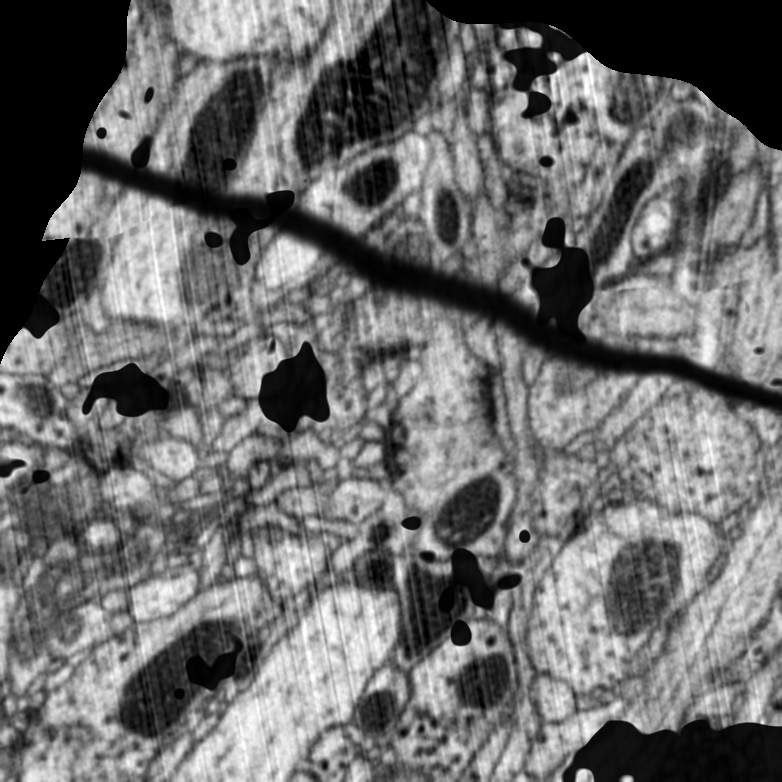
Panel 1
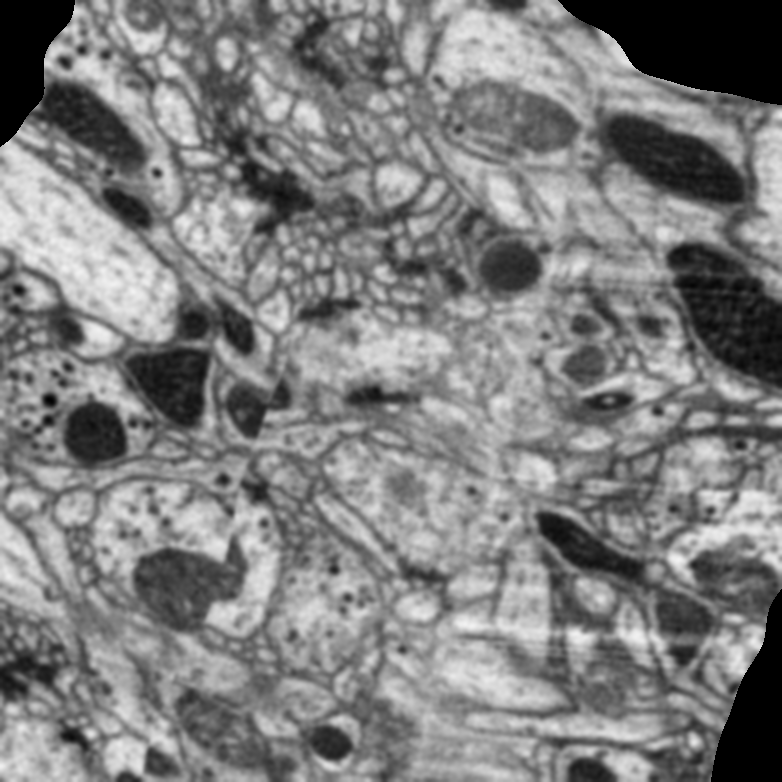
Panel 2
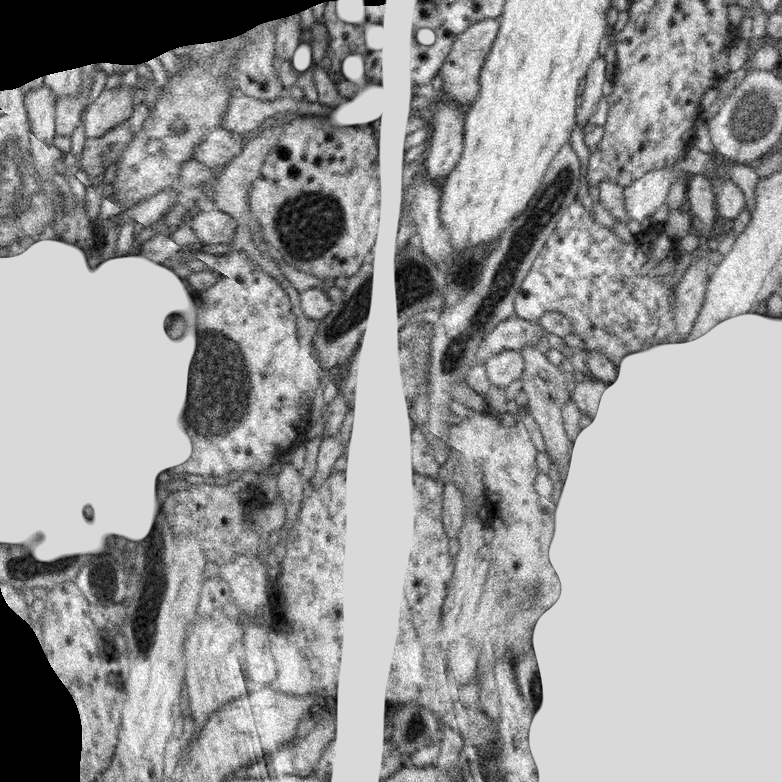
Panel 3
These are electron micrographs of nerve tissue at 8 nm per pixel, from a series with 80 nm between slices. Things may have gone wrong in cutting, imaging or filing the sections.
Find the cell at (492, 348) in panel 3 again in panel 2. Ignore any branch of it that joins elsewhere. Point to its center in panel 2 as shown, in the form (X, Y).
(262, 277)

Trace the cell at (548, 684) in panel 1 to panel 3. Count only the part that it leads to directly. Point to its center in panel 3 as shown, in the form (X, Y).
(215, 228)

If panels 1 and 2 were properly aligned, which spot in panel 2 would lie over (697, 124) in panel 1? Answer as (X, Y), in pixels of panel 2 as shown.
(689, 636)

